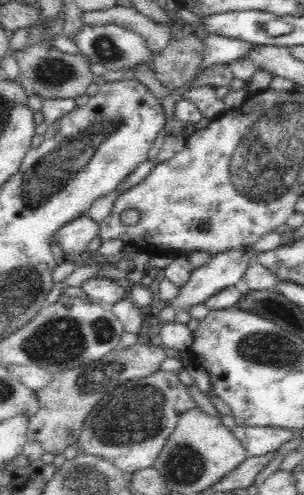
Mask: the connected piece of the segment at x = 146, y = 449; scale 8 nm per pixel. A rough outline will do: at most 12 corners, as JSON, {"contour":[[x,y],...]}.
{"contour":[[174,372],[124,381],[77,445],[122,473],[152,467],[196,403]]}

